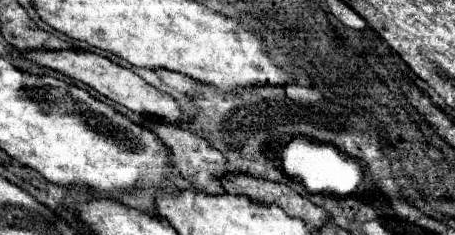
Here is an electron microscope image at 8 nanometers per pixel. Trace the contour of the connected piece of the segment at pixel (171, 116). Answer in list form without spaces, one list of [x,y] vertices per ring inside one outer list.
[[[38,49],[38,51],[22,53],[22,57],[28,59],[30,63],[48,67],[48,69],[58,71],[58,73],[64,73],[70,79],[76,79],[76,81],[96,89],[100,95],[104,95],[104,97],[112,99],[114,103],[118,103],[118,105],[122,105],[122,107],[126,107],[130,111],[136,111],[136,113],[140,113],[144,117],[156,117],[156,119],[162,119],[162,121],[168,121],[168,123],[180,123],[182,121],[178,103],[170,95],[160,93],[158,89],[148,85],[142,77],[132,73],[130,69],[124,69],[118,63],[112,63],[110,59],[106,59],[102,55],[96,55],[92,51],[80,51],[80,49],[62,49],[62,51]]]

